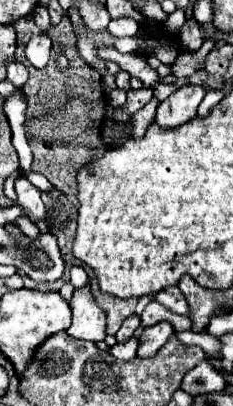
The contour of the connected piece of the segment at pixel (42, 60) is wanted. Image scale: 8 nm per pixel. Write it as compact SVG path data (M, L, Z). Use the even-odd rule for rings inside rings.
M45 34L39 37L30 40L26 46L25 54L34 67L42 69L50 59L52 42Z

